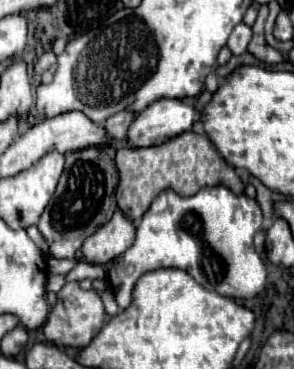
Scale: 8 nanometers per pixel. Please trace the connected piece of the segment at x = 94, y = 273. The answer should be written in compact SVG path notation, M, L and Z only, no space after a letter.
M84 260L77 262L75 267L66 275L66 282L82 281L84 279L104 279L105 272L99 265L90 264Z

